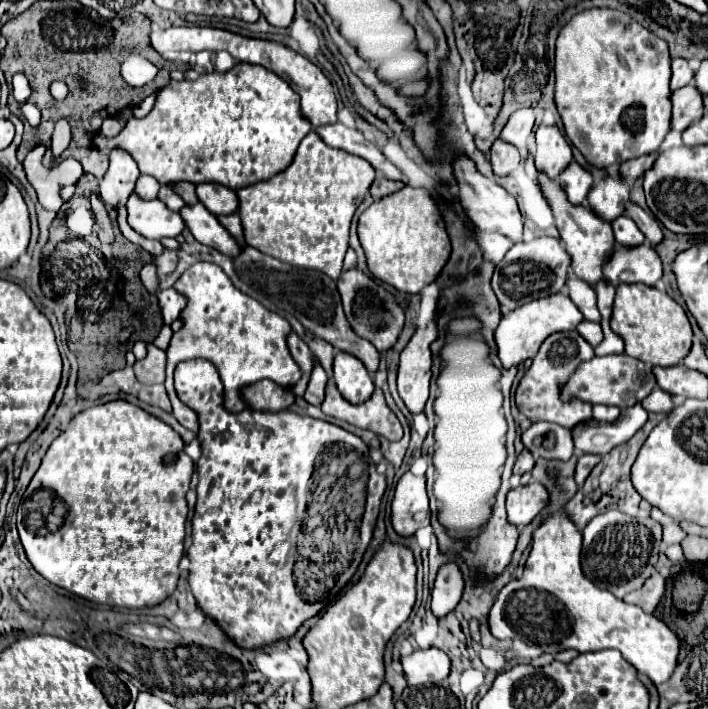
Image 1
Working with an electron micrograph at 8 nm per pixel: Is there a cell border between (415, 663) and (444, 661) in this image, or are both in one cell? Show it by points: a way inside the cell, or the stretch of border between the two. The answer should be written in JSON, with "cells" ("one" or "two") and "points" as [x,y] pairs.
{"cells":"one","points":[[429,661]]}

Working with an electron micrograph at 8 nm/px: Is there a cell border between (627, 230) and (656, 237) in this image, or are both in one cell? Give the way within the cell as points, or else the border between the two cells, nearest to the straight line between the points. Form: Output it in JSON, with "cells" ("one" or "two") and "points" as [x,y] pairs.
{"cells":"two","points":[[626,214],[629,215],[629,217],[632,218],[634,222],[636,222],[638,228],[642,231],[642,234],[644,234],[646,242]]}

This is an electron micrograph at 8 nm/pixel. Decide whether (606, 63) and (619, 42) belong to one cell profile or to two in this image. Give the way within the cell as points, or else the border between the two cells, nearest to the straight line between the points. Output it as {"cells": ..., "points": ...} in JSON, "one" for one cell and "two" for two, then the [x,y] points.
{"cells":"one","points":[[609,53]]}

